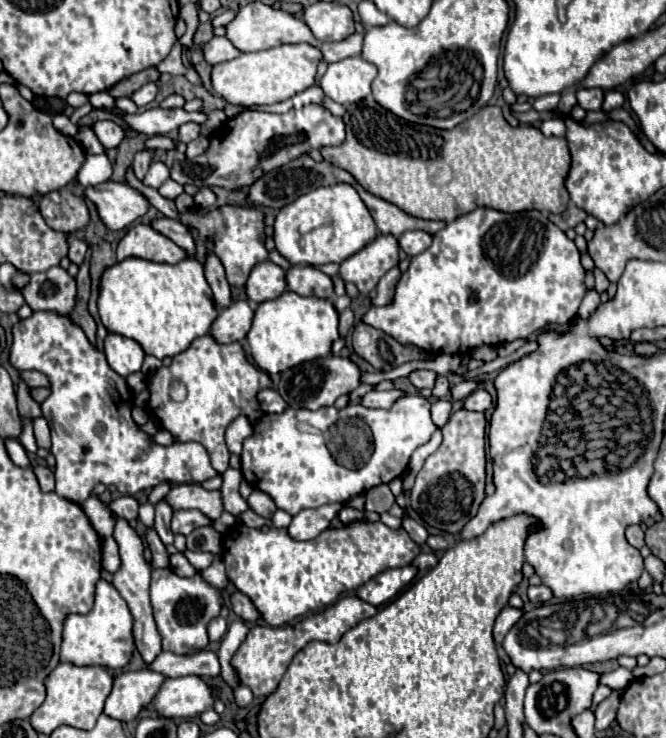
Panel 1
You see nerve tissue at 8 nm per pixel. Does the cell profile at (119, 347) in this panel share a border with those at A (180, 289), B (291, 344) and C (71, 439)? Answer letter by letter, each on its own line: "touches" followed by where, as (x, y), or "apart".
A: touches (131, 339)
B: apart
C: touches (109, 364)

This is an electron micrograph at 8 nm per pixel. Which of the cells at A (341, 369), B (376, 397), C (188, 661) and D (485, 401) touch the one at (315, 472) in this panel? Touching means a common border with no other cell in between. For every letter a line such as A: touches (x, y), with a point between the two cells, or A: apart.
A: touches (310, 409)
B: touches (384, 408)
C: apart
D: apart

